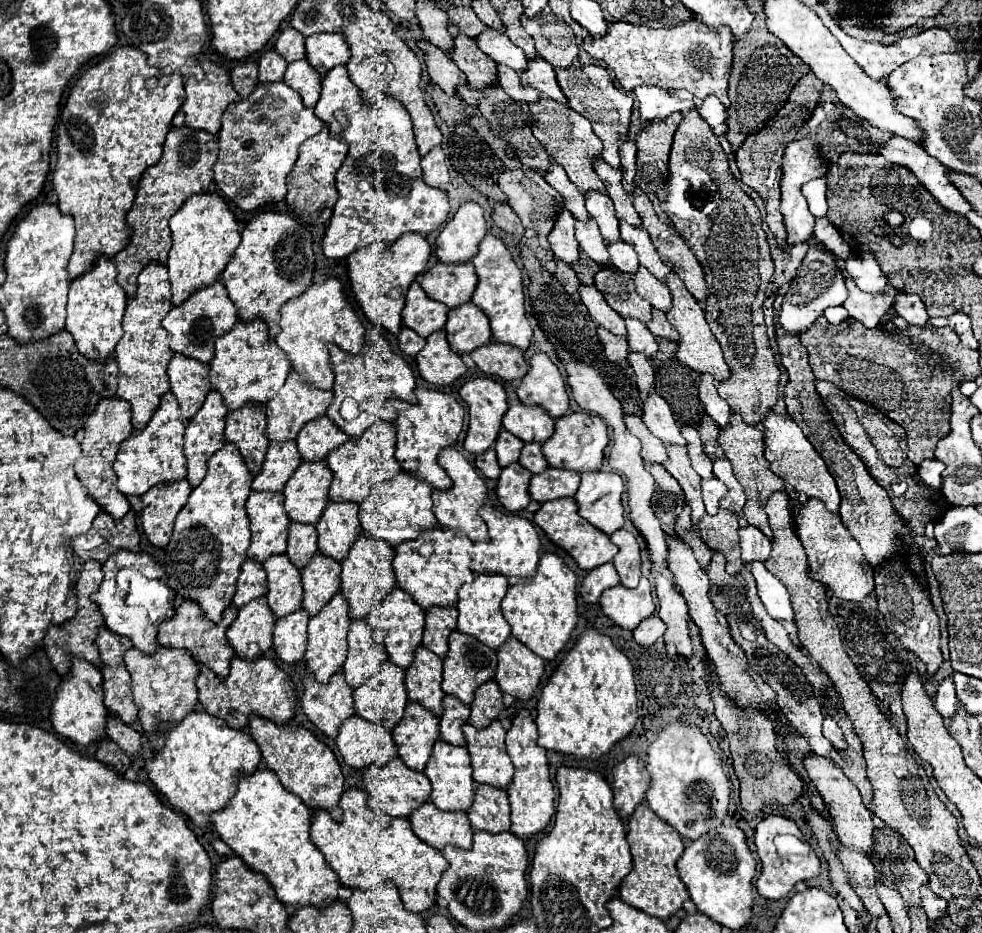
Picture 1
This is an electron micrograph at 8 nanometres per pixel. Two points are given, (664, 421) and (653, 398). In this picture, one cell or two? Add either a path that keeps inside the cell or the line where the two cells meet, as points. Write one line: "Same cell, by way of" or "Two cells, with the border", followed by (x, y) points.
Same cell, by way of (660, 405)

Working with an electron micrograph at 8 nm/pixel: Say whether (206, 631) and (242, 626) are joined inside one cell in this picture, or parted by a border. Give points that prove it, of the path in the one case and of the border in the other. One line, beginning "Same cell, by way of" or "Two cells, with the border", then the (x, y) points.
Two cells, with the border (235, 655), (234, 648), (232, 648), (228, 638), (226, 638), (226, 630), (237, 618), (237, 607)

